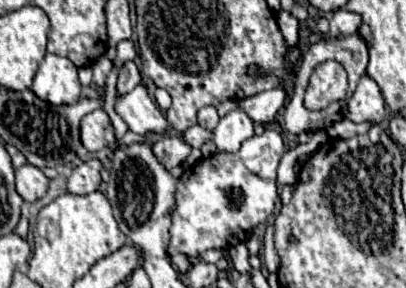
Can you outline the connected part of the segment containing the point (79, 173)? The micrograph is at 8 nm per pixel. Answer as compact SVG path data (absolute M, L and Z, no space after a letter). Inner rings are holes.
M90 159L84 161L82 165L78 165L72 175L68 177L68 191L76 193L76 195L88 195L92 191L96 191L100 187L100 161L98 159Z

